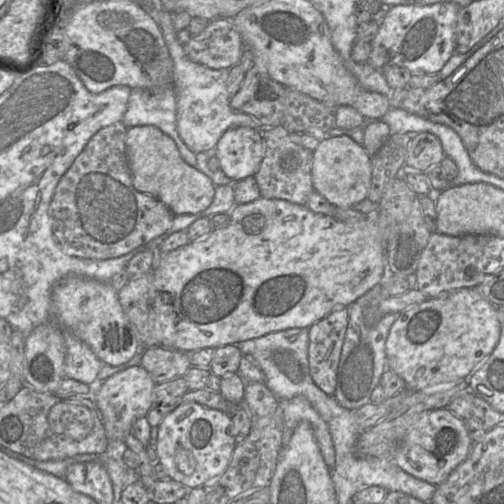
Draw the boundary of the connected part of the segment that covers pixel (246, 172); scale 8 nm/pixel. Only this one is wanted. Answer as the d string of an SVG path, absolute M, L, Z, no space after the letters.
M241 126L228 129L219 139L214 154L220 161L220 169L234 181L254 176L264 157L265 143L260 130Z

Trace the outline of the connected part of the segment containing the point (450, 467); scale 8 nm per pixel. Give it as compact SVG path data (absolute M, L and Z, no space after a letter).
M447 407L436 409L425 413L411 427L400 443L393 462L413 477L438 486L469 457L473 444L464 420Z

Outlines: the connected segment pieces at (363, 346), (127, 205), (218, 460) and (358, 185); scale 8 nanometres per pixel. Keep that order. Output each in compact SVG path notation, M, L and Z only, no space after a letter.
M378 283L348 305L348 326L338 365L334 398L339 405L350 411L356 411L370 403L372 391L380 384L383 373L388 369L385 344L389 330L399 314L386 314L373 326L368 326L364 321L365 310L377 306L383 298L386 298L385 291Z
M122 121L98 130L55 188L50 203L51 229L59 247L68 255L94 260L116 258L160 236L172 224L174 213L159 199L138 191L132 184L126 154L127 130Z
M185 403L167 414L158 425L156 452L168 478L191 489L219 478L227 469L237 445L229 433L231 415L198 403Z
M349 136L322 140L313 153L311 175L314 190L336 207L353 207L368 198L372 176L371 158L364 146Z

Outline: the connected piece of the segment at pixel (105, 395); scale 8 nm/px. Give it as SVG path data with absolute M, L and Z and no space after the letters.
M140 365L129 367L106 379L95 397L101 421L105 429L108 442L125 442L132 433L134 422L145 417L154 406L155 382L150 374Z

